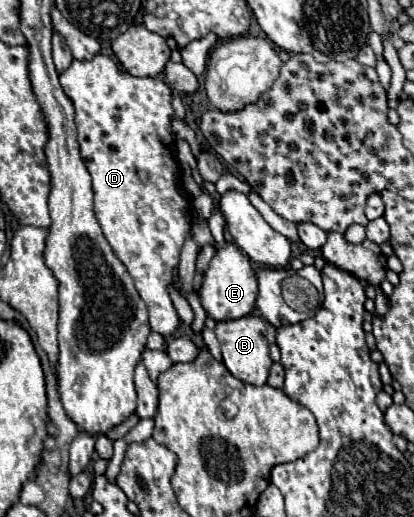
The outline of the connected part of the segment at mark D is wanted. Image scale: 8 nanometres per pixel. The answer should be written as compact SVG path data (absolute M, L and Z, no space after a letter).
M97 54L93 60L85 62L73 60L71 66L61 72L59 82L75 106L75 122L79 132L77 140L81 146L83 162L93 178L97 222L101 224L115 256L127 266L131 278L135 280L137 292L149 310L151 330L161 336L169 336L179 326L179 316L167 294L167 284L173 282L181 246L189 228L189 202L183 192L177 192L179 162L173 150L175 140L169 132L169 118L173 116L171 88L159 78L135 78L123 72L117 60L103 54Z

